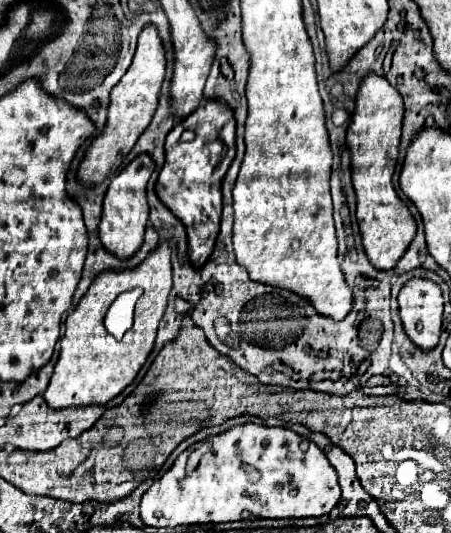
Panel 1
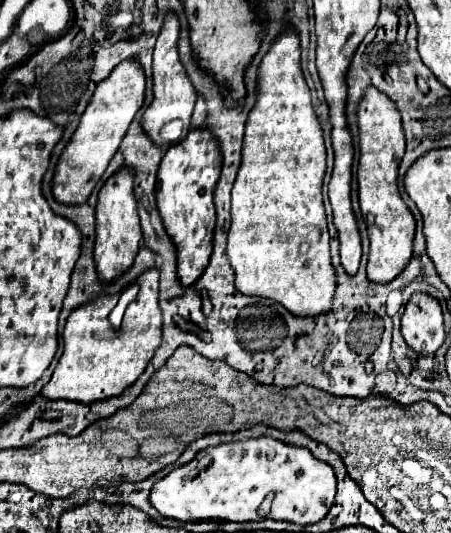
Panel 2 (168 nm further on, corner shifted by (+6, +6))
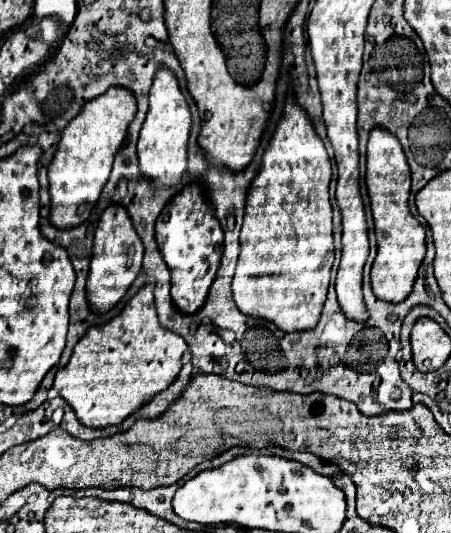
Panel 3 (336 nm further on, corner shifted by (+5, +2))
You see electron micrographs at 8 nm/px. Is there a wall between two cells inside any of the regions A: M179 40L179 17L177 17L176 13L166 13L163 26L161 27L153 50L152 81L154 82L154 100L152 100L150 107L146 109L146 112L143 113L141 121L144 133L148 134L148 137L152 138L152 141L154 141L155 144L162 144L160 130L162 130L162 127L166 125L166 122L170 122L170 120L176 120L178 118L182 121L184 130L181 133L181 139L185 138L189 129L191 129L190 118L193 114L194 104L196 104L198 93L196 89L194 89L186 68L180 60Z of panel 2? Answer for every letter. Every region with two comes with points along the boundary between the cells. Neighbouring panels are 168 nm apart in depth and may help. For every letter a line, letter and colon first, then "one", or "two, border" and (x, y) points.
A: one

